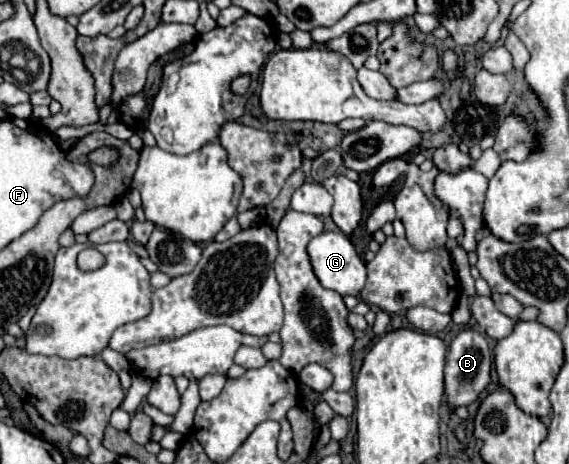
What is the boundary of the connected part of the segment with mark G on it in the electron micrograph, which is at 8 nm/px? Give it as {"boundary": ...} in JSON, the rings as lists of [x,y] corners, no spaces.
{"boundary":[[[323,231],[321,235],[317,235],[309,241],[307,251],[309,251],[309,257],[311,257],[313,271],[315,271],[317,279],[321,281],[321,285],[325,289],[333,289],[341,295],[359,295],[359,291],[363,289],[363,285],[367,281],[365,263],[361,261],[355,247],[351,245],[351,241],[343,233]]]}

